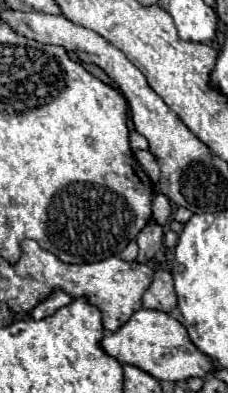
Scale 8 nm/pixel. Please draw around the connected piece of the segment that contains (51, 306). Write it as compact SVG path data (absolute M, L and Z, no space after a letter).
M53 289L43 301L39 301L39 303L31 309L31 317L33 317L33 319L49 317L49 315L53 315L59 307L69 305L71 301L73 301L73 297L67 295L63 289Z

